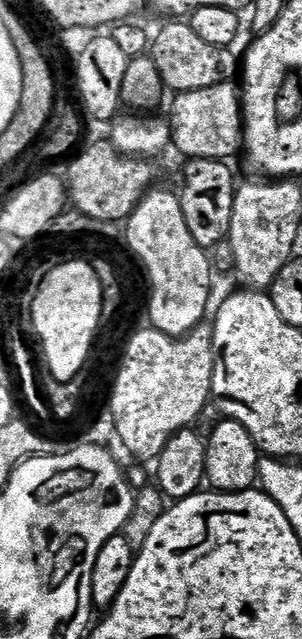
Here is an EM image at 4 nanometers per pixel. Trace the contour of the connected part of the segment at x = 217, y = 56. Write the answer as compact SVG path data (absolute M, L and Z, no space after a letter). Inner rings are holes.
M191 23L168 24L154 36L150 48L151 59L155 60L164 78L165 89L173 93L192 90L203 90L206 87L218 86L233 79L238 72L238 56L232 48L214 46L211 42L194 34ZM173 88L173 90L172 90Z

